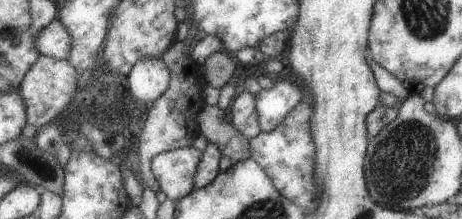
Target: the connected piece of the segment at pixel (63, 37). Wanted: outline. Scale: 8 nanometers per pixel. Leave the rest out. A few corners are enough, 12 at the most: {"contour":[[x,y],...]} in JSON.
{"contour":[[58,18],[34,42],[41,55],[70,58],[73,38]]}

